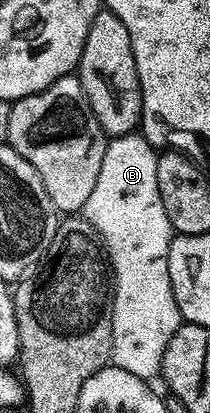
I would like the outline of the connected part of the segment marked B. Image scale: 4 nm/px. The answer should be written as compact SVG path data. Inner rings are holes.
M140 132L109 137L98 181L94 183L94 192L90 192L90 200L86 200L82 211L83 217L104 239L104 249L114 275L111 365L145 380L152 380L155 374L157 377L161 373L160 365L164 360L166 346L182 325L168 267L168 253L174 231L166 216L166 208L162 208L162 196L158 196L158 154L152 151L152 145Z

